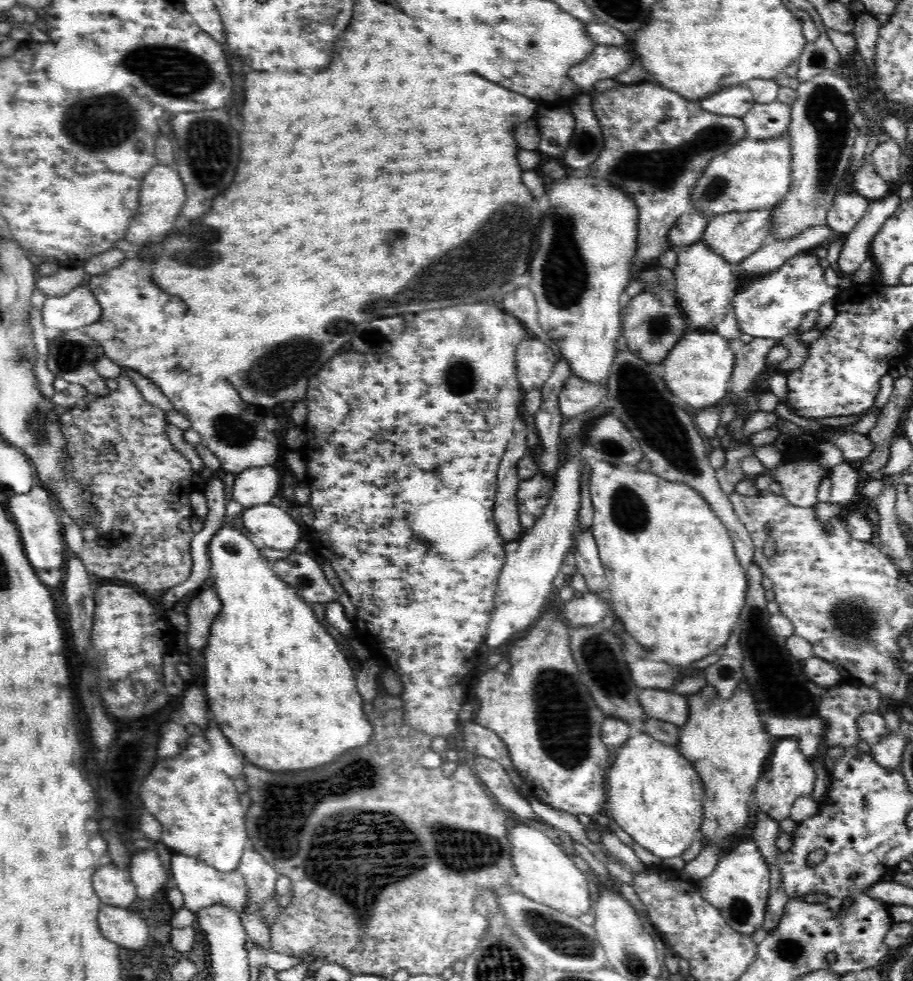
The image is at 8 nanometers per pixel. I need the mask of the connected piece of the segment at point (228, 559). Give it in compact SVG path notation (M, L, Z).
M230 524L220 528L214 534L214 538L210 540L210 546L208 546L208 553L210 553L210 563L213 569L209 585L216 589L222 606L218 618L210 626L210 638L208 638L206 646L202 649L203 684L206 684L202 689L206 692L206 696L208 696L208 704L210 704L210 712L214 716L214 722L220 726L220 730L228 738L228 742L236 750L240 750L246 756L248 762L252 762L257 768L272 770L272 772L312 770L312 768L318 768L318 766L324 766L324 764L332 764L334 760L338 760L340 756L344 756L352 748L368 744L375 730L364 713L365 703L362 697L360 697L359 690L356 688L354 670L350 668L346 656L342 654L344 650L340 650L336 640L316 619L316 615L314 615L314 611L308 605L308 602L302 600L302 597L296 594L293 588L290 588L290 586L282 582L275 575L275 572L270 569L270 563L253 546L249 535L246 536L246 534L243 534L239 529L232 527Z

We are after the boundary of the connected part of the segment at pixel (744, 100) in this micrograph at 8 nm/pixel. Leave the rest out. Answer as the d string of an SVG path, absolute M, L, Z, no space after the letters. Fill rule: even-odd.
M743 85L720 88L718 92L698 100L700 106L718 116L742 118L755 105L752 91Z

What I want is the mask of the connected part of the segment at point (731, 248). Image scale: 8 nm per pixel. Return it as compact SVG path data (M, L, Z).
M772 206L771 209L765 209L763 212L726 213L710 216L700 241L730 264L742 262L747 256L765 245L765 239L769 237L770 216L774 220L774 211L775 206Z

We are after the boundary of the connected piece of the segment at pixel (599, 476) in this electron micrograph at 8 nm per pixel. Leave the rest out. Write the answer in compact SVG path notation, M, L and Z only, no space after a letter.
M594 458L587 459L587 462L591 468L589 488L593 504L593 523L590 529L596 539L600 552L599 558L605 570L605 581L608 585L607 598L611 610L616 612L618 620L624 624L626 634L630 634L640 646L650 650L650 660L668 662L668 664L678 665L679 667L691 666L692 662L702 660L704 656L716 652L720 646L724 646L728 642L728 638L730 638L730 634L732 634L732 630L734 630L734 626L738 622L740 612L744 608L748 588L746 569L739 564L732 539L724 524L720 522L720 519L714 514L706 500L686 484L670 483L656 476L650 469L638 471L636 467L614 466Z

